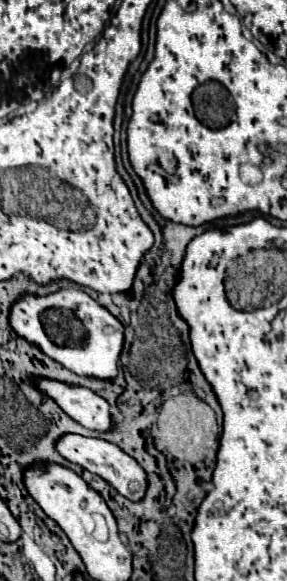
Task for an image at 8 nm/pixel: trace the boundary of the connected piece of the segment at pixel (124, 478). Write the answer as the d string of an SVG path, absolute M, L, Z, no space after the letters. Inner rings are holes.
M68 433L68 435L62 435L58 441L56 441L56 451L68 459L70 463L76 463L84 469L88 469L90 473L96 473L100 475L104 481L108 481L120 495L128 497L130 501L140 501L144 497L144 491L146 491L146 473L142 471L142 467L130 457L126 455L120 447L116 447L114 443L110 441L104 441L104 439L94 439L94 437L82 437L82 435L76 435L76 433Z

